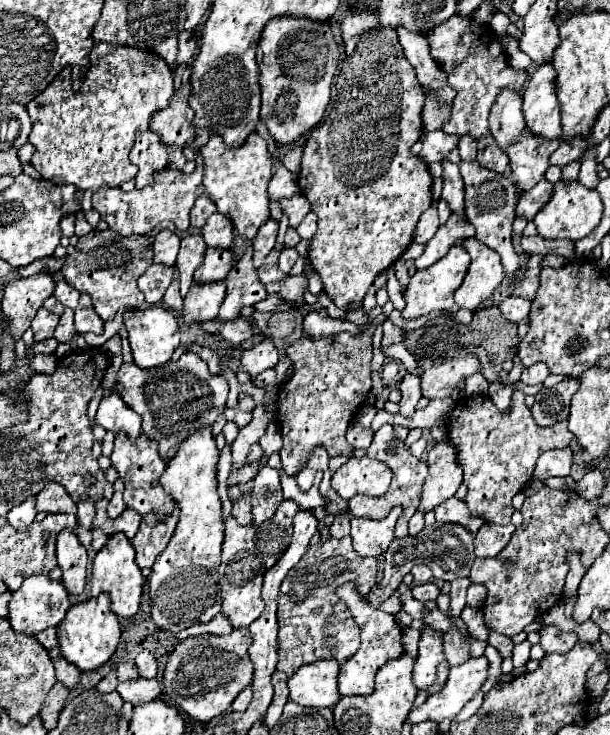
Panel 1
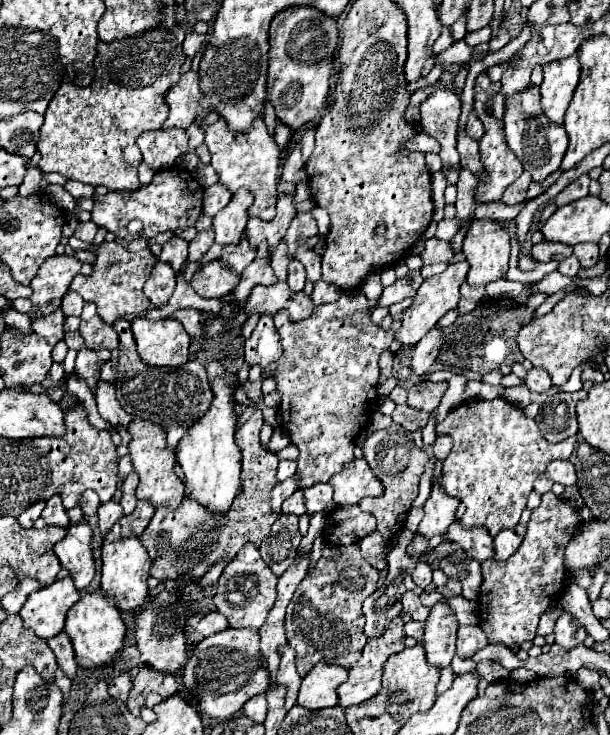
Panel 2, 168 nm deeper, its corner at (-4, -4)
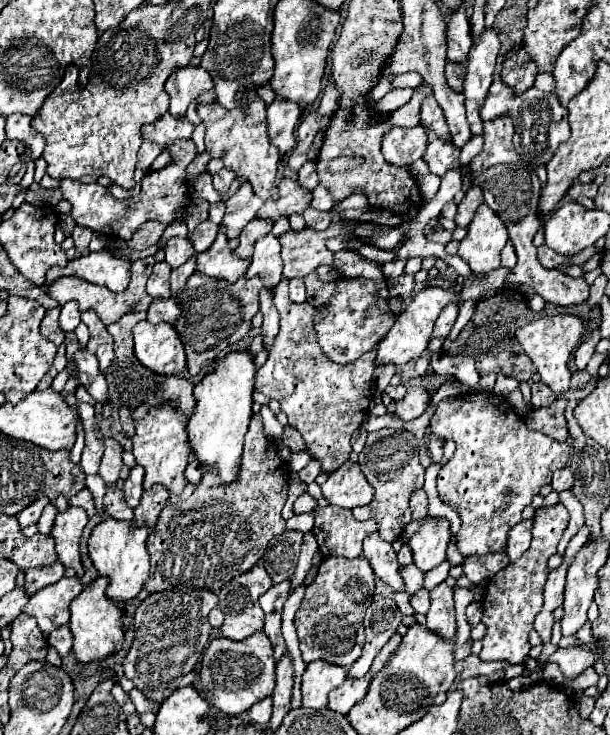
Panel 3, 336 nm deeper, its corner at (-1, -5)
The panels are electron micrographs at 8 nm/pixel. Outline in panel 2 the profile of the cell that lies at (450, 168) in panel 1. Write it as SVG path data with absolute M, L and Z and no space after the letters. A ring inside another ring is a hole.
M446 88L446 98L426 98L420 104L422 130L436 138L442 146L442 166L450 166L460 172L460 158L456 150L456 128L460 116L460 98Z

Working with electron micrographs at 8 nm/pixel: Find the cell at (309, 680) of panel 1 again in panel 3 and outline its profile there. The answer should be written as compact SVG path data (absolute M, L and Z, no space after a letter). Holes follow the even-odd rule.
M323 659L307 663L307 669L301 677L303 707L323 709L327 705L327 695L331 689L339 687L347 677L347 669L341 665L327 663Z

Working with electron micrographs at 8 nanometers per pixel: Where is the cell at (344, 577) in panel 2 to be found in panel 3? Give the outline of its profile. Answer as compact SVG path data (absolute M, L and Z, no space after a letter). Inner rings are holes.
M329 557L319 565L317 579L307 587L301 607L295 615L295 629L305 663L325 659L335 665L351 667L363 651L365 611L373 601L375 575L365 557Z

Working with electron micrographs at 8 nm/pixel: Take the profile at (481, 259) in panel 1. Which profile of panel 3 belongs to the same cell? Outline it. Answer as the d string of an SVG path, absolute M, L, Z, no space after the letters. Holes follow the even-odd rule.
M485 203L477 209L465 239L459 247L459 257L471 267L473 273L489 273L501 263L501 249L509 235L499 215Z

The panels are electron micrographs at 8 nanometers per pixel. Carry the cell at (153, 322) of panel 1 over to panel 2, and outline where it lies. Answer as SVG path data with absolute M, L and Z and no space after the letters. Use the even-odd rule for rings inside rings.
M136 316L132 320L132 332L138 344L138 354L144 364L148 366L182 366L188 362L188 346L190 346L190 336L180 326L178 320L174 318L164 318L164 320L146 320L144 316Z

